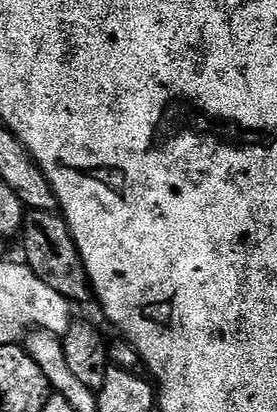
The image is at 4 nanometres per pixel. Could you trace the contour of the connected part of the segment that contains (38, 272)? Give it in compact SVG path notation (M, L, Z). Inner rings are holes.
M29 210L25 216L23 239L25 238L25 258L29 270L48 284L54 292L59 292L70 304L90 301L91 287L79 248L69 231L69 225L60 213Z

